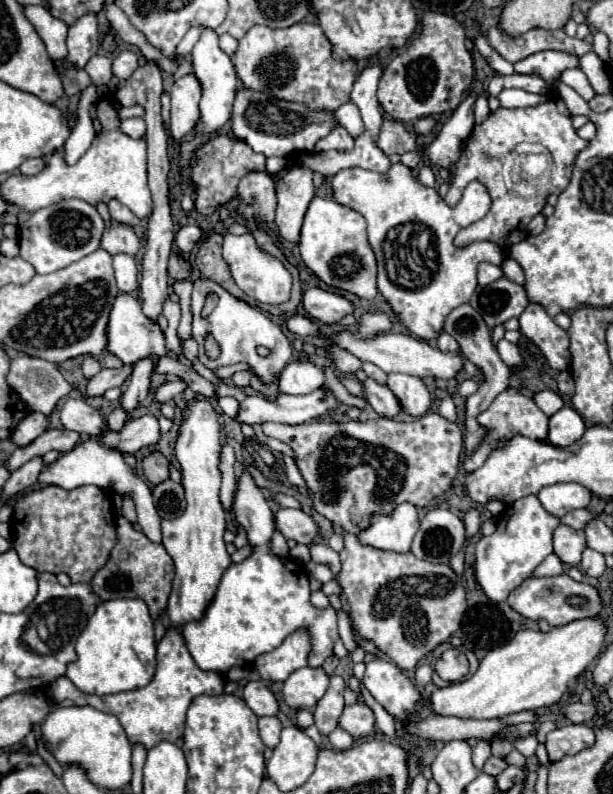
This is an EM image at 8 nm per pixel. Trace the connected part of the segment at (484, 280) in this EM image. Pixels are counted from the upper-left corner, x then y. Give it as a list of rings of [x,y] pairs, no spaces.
[[[481,263],[481,265],[479,265],[479,271],[477,271],[479,285],[489,285],[491,281],[497,281],[499,277],[503,277],[501,267],[491,265],[491,263]]]

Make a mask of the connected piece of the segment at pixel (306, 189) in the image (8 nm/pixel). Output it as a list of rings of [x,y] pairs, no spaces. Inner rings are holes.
[[[291,167],[275,185],[277,191],[277,215],[275,223],[279,233],[287,241],[297,241],[305,211],[315,195],[311,169]]]

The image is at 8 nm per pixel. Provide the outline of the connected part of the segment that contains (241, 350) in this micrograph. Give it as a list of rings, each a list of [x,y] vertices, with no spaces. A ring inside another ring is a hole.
[[[199,279],[195,281],[195,289],[193,289],[193,299],[191,299],[191,309],[193,309],[193,337],[199,343],[199,361],[209,367],[209,369],[217,369],[221,365],[233,365],[233,363],[247,363],[251,367],[251,371],[259,377],[259,381],[263,381],[265,385],[271,385],[279,373],[283,371],[283,367],[293,359],[293,347],[289,343],[289,339],[285,337],[285,333],[281,331],[279,325],[275,325],[267,315],[263,315],[259,309],[247,305],[241,299],[235,299],[233,295],[229,295],[223,287],[219,287],[217,283],[209,281],[209,279]],[[209,293],[215,293],[219,297],[219,303],[215,307],[215,311],[203,319],[201,317],[201,309],[205,305],[205,297]],[[207,331],[211,331],[211,335],[215,337],[215,341],[221,347],[221,355],[217,359],[209,359],[205,357],[205,349],[203,349],[203,339],[207,335]],[[265,345],[271,349],[269,357],[259,357],[257,355],[257,347]]]

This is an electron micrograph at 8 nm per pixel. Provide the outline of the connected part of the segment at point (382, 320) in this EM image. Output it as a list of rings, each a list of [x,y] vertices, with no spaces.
[[[365,313],[359,321],[359,329],[355,331],[359,337],[373,337],[377,333],[387,333],[391,329],[391,321],[385,313]]]

